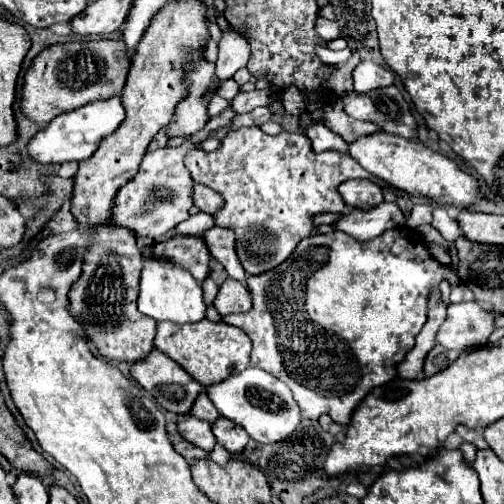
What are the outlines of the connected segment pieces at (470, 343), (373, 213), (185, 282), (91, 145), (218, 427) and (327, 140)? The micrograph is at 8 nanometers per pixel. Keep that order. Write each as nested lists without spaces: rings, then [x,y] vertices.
[[[476,302],[448,306],[448,316],[436,334],[436,342],[448,350],[474,350],[488,342],[494,330],[494,314]]]
[[[382,202],[380,206],[374,206],[370,210],[352,210],[334,224],[338,230],[344,230],[344,232],[352,234],[354,238],[368,240],[368,238],[380,236],[384,230],[390,230],[392,226],[404,224],[404,222],[406,222],[406,218],[394,202]]]
[[[152,240],[152,244],[142,248],[142,258],[144,258],[144,266],[140,270],[140,294],[138,294],[138,310],[150,318],[154,318],[156,322],[160,320],[170,320],[176,324],[186,324],[186,322],[198,322],[204,318],[206,314],[206,304],[204,304],[204,296],[202,296],[202,288],[200,282],[192,278],[192,274],[188,274],[186,270],[174,266],[168,256],[162,256],[152,252],[152,246],[156,244],[156,240]]]
[[[118,96],[104,100],[104,102],[92,102],[68,114],[60,114],[60,118],[54,118],[48,128],[40,130],[32,138],[28,152],[40,164],[62,164],[70,160],[78,160],[78,162],[86,160],[96,152],[96,148],[100,146],[100,140],[112,134],[120,126],[122,120],[124,120],[124,108]]]
[[[218,418],[212,426],[214,436],[218,438],[218,442],[230,452],[230,454],[242,454],[244,446],[248,444],[250,436],[246,434],[246,430],[234,422],[230,422],[228,418]]]
[[[312,122],[306,128],[306,136],[310,136],[312,146],[316,152],[324,152],[324,150],[338,150],[338,152],[348,152],[344,150],[344,146],[348,146],[338,134],[332,134],[322,122]]]

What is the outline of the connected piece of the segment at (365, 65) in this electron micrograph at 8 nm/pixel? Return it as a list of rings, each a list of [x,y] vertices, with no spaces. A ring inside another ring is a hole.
[[[362,60],[354,68],[352,78],[354,78],[354,90],[356,92],[368,92],[374,88],[384,88],[384,86],[390,86],[394,82],[394,74],[390,70],[386,70],[384,66],[378,66],[374,62],[368,62],[368,60]]]

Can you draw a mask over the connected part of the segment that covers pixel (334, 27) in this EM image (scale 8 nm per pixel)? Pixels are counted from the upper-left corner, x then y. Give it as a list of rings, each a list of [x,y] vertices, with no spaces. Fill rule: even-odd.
[[[322,16],[316,20],[316,32],[318,32],[318,36],[320,36],[322,40],[326,40],[326,42],[340,36],[338,24],[336,24],[336,22],[330,22],[330,20],[322,18]]]

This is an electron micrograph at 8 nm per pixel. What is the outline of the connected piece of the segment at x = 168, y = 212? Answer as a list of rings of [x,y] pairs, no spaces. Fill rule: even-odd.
[[[186,140],[182,146],[166,146],[162,150],[148,152],[138,174],[120,188],[112,210],[112,222],[116,226],[130,226],[130,230],[140,238],[156,238],[186,220],[192,206],[192,178],[184,166],[184,154],[188,154],[190,148],[194,148],[194,144]]]

